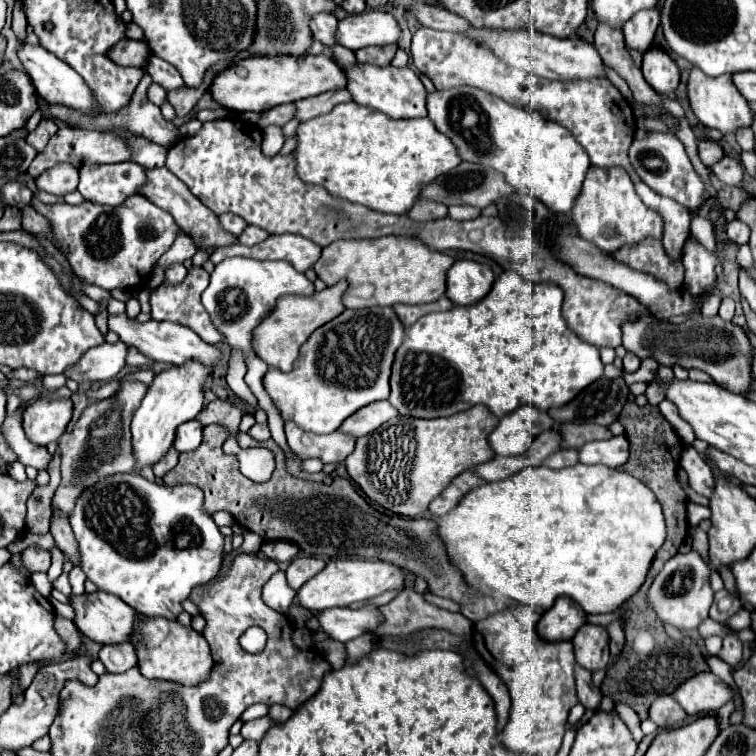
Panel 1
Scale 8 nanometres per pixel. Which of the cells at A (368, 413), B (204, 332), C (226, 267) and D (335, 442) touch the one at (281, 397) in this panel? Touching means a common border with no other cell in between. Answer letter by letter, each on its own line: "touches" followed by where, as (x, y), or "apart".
A: touches (359, 409)
B: apart
C: touches (269, 395)
D: touches (309, 431)

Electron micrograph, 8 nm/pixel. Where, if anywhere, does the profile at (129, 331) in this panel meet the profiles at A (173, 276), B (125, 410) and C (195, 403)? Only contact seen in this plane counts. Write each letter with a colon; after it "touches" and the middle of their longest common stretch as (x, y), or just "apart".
A: apart
B: apart
C: touches (188, 361)

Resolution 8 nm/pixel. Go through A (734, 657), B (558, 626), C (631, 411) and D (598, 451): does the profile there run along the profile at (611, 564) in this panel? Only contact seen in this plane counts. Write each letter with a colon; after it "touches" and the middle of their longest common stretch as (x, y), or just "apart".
A: apart
B: touches (571, 599)
C: touches (655, 497)
D: touches (598, 464)

